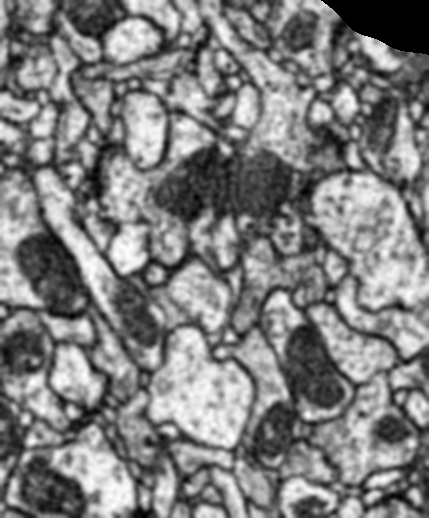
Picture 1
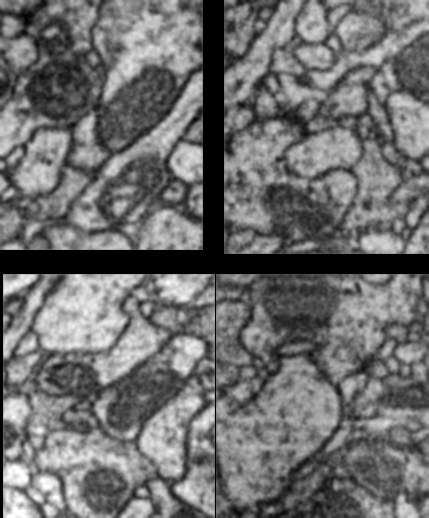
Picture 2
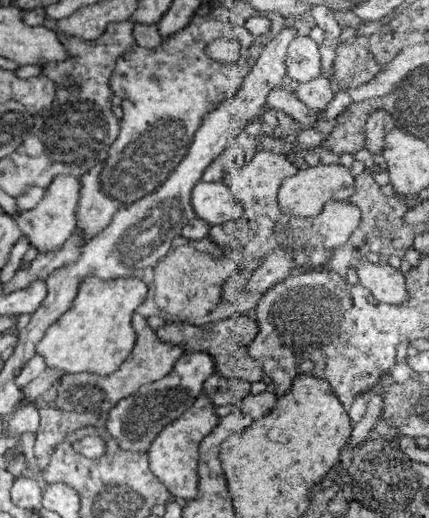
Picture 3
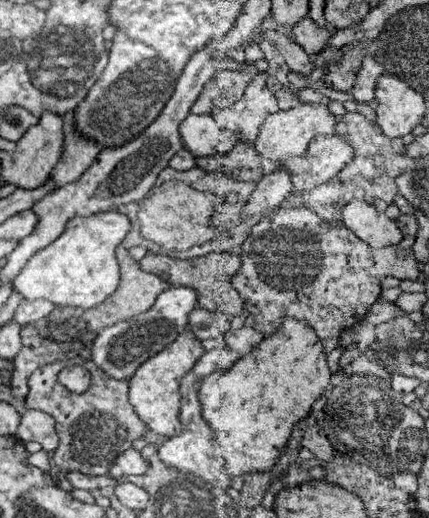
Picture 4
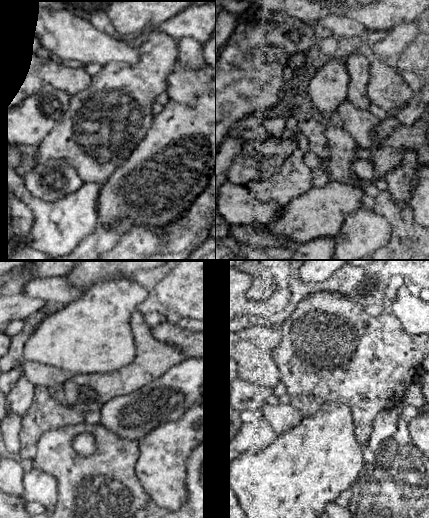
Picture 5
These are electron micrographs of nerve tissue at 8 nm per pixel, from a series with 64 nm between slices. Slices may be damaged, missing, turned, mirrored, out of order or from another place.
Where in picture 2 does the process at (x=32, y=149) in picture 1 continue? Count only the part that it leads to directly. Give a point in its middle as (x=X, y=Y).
(x=284, y=63)

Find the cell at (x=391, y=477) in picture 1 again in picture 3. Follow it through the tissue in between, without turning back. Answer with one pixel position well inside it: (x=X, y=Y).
(x=60, y=498)

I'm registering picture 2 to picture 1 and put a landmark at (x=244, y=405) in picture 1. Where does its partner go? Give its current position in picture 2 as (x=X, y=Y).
(x=85, y=344)

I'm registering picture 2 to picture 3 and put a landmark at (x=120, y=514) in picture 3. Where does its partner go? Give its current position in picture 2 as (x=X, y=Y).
(x=109, y=495)

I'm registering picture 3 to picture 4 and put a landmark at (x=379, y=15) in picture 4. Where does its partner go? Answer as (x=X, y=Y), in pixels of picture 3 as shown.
(x=390, y=76)

